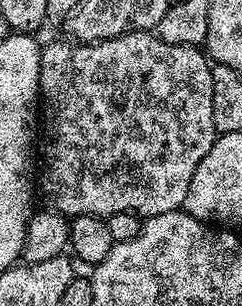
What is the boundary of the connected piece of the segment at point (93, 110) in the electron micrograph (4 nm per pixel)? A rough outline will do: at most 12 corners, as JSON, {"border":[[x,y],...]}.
{"border":[[203,49],[40,52],[38,190],[77,218],[181,209],[217,140]]}

